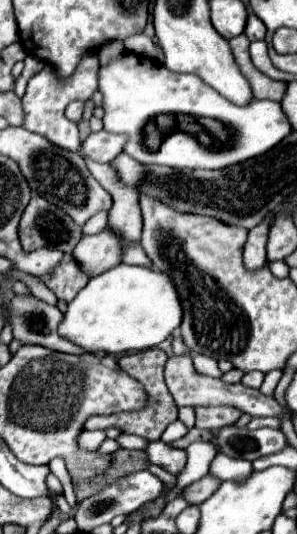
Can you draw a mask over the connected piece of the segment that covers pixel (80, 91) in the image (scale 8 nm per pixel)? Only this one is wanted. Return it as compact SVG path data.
M90 52L88 56L84 56L84 60L80 62L80 68L74 72L72 78L68 80L58 80L56 72L46 64L44 70L40 74L36 74L26 88L26 94L22 98L24 104L24 128L32 130L36 134L48 136L48 140L52 140L52 144L58 144L60 148L68 148L72 152L78 150L78 126L74 122L70 122L64 116L64 110L70 102L74 100L90 100L92 94L98 90L98 56L96 52Z

